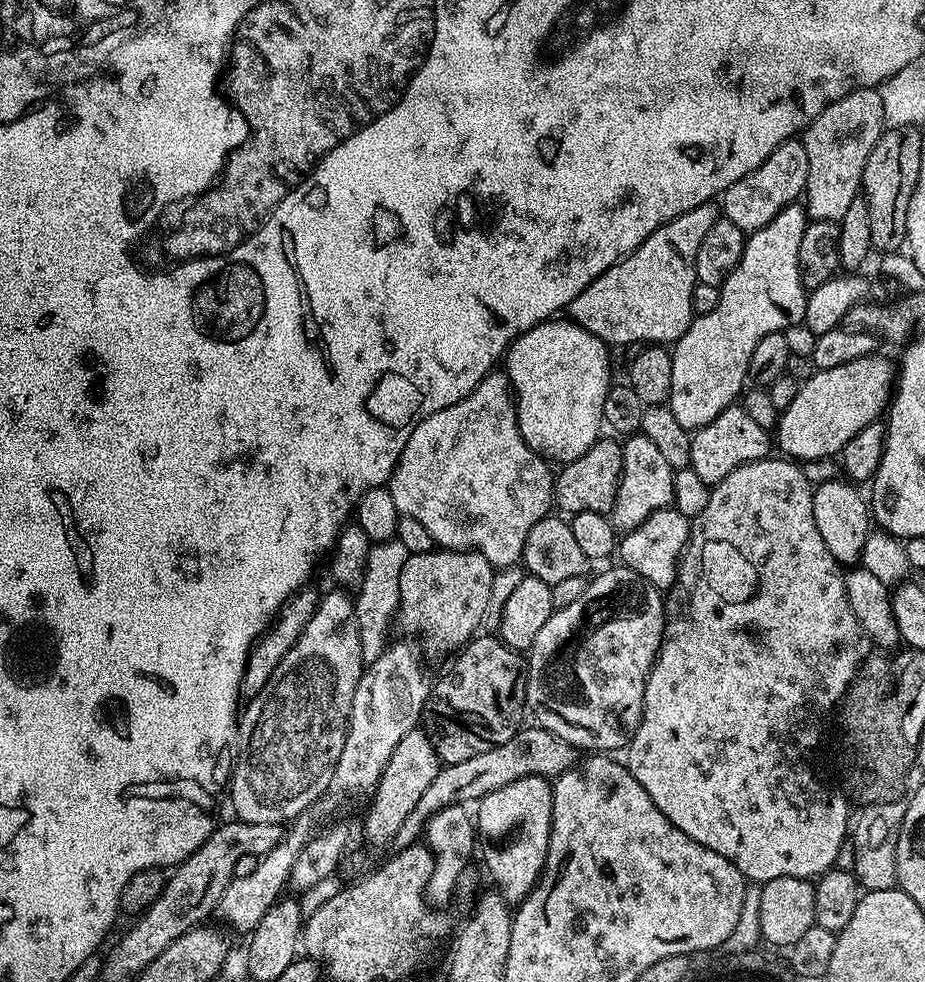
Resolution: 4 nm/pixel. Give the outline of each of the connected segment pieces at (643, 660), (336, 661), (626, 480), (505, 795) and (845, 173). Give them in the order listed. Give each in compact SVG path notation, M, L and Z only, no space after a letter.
M615 566L609 572L604 572L601 576L593 575L587 581L585 589L582 590L580 598L575 599L565 608L557 608L553 612L550 622L538 630L538 638L534 638L532 647L526 653L526 679L528 681L528 698L526 701L527 711L532 712L532 716L539 727L545 728L550 734L570 742L578 750L591 750L596 754L612 754L615 748L623 749L631 740L632 735L638 730L642 710L644 709L644 691L646 690L646 678L650 674L652 664L656 661L656 656L660 652L660 643L664 637L664 601L661 589L650 586L646 578L634 574L634 570L623 566Z
M335 590L328 592L325 596L319 597L316 613L306 624L298 642L278 662L274 674L262 686L262 690L257 696L251 697L247 701L248 705L243 705L242 711L238 716L238 755L234 760L234 767L230 773L230 796L232 792L232 808L235 819L245 820L246 822L274 822L284 824L291 822L302 813L308 811L321 796L325 795L330 786L330 778L334 778L334 766L338 766L338 758L342 755L342 746L346 746L346 734L348 733L348 723L350 722L350 710L354 706L354 690L358 686L358 678L363 674L366 667L362 658L362 642L359 641L359 626L356 621L356 605L353 597L347 591Z
M633 434L622 444L622 474L616 501L610 513L617 533L632 532L658 510L669 507L674 498L674 470L658 451L658 446L643 434Z
M543 776L518 778L518 782L510 782L508 786L502 786L502 790L486 794L486 798L479 800L475 808L474 827L478 837L478 852L484 855L488 876L496 883L493 884L495 891L500 893L505 904L519 906L528 897L532 887L539 882L540 871L544 868L552 829L552 784Z
M855 88L810 121L802 133L802 143L806 162L810 162L804 196L808 200L806 211L812 220L840 221L850 202L861 195L860 179L866 170L866 158L870 158L870 150L874 150L885 127L879 88Z

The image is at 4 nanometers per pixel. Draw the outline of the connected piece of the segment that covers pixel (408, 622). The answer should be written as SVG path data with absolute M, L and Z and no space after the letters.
M437 547L431 552L409 554L399 579L398 624L400 622L408 632L420 632L425 646L430 651L455 653L481 631L480 623L483 622L484 615L492 604L492 587L496 584L495 575L497 576L497 573L492 563L481 552L471 550L458 552L454 548Z

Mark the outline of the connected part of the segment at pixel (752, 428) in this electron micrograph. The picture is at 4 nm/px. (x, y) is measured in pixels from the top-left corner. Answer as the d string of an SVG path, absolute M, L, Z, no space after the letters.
M733 406L722 410L714 422L706 426L695 429L691 433L690 442L690 466L698 478L708 485L714 485L722 482L730 470L738 470L746 462L765 459L769 455L768 440L770 444L769 429L756 425L750 419L750 414L742 406Z

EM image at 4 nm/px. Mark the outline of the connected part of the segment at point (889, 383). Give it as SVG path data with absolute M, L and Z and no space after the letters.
M881 354L854 358L854 362L846 362L846 366L834 366L830 370L817 370L817 372L801 383L798 394L794 394L794 402L786 406L780 413L774 429L774 440L780 443L785 457L796 462L809 460L826 460L835 457L862 430L862 426L870 426L881 419L882 413L887 409L894 391L894 379L898 372L886 357Z

